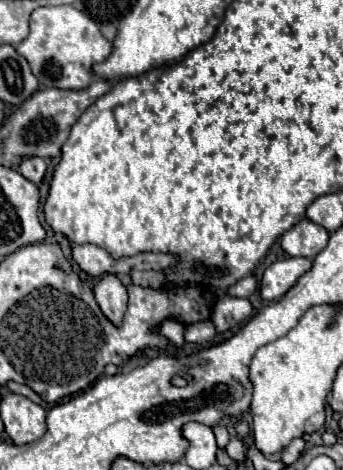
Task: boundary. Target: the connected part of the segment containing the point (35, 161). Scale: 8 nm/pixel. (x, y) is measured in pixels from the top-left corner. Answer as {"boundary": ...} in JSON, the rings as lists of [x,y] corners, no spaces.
{"boundary":[[[28,158],[28,160],[22,160],[20,174],[24,178],[28,178],[30,182],[34,182],[36,186],[40,186],[42,180],[44,180],[46,168],[48,168],[48,164],[44,160],[40,160],[40,158]]]}

